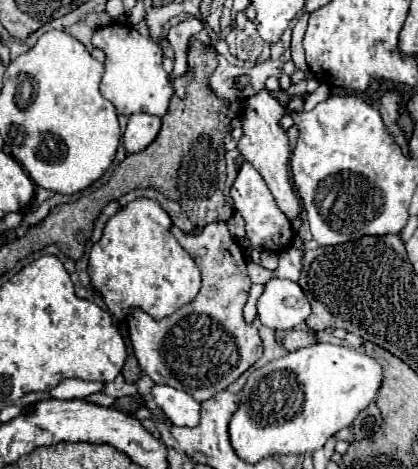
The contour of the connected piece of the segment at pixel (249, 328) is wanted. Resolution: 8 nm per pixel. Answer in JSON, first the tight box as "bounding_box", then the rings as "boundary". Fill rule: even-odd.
{"bounding_box":[126,222,262,402],"boundary":[[[224,222],[208,224],[196,236],[184,234],[176,226],[170,232],[200,268],[200,292],[190,304],[184,304],[162,320],[152,318],[140,308],[132,308],[126,318],[128,334],[142,372],[154,382],[184,390],[196,402],[204,402],[228,388],[262,356],[262,340],[256,326],[248,324],[242,316],[252,282],[246,274],[244,254]]]}

